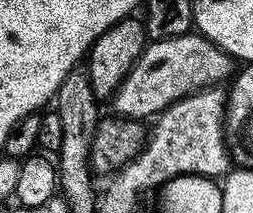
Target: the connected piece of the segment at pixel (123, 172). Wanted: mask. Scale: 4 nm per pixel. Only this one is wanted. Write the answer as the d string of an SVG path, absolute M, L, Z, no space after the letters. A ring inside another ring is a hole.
M220 88L195 91L180 100L172 102L161 112L145 144L136 158L134 145L141 140L144 126L131 119L106 117L99 123L94 134L96 154L100 156L100 166L96 168L102 176L108 175L102 184L109 193L117 193L121 186L135 186L138 190L160 188L178 177L201 177L216 180L230 169L229 150L225 141L225 106L227 93ZM126 134L126 142L118 142Z

